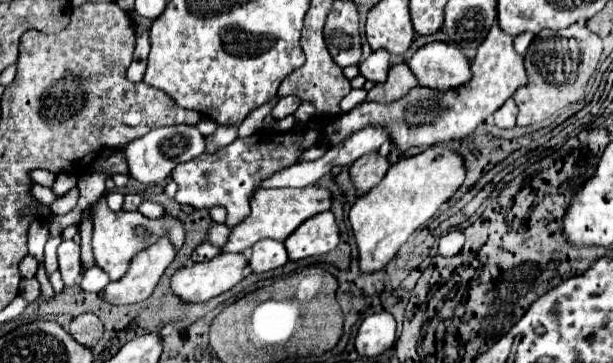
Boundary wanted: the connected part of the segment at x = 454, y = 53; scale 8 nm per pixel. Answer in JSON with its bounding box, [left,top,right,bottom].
[407,41,469,89]

